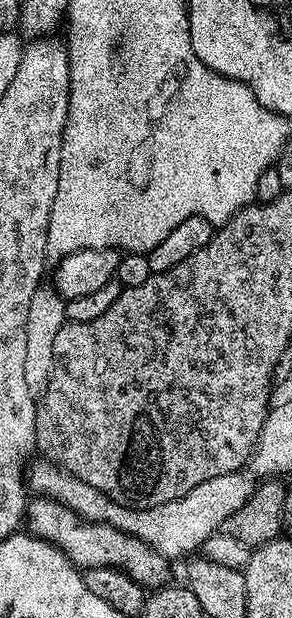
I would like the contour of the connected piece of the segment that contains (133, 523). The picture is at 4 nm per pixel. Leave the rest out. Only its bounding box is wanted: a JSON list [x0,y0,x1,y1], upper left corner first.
[25,460,256,560]

